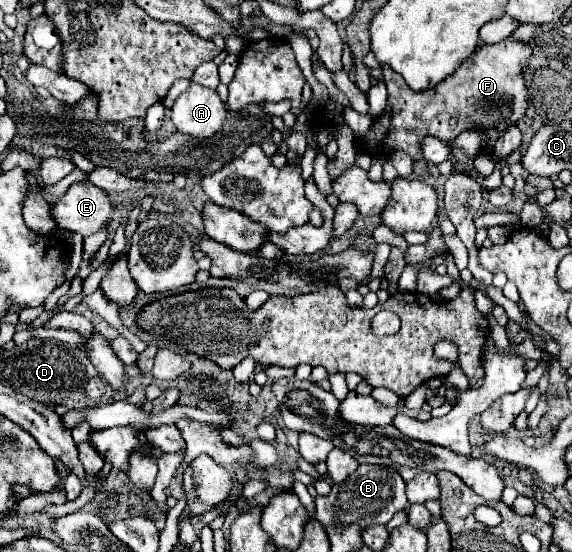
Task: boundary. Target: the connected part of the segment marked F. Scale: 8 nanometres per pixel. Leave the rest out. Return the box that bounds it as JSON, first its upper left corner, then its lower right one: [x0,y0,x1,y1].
[361,38,531,160]

